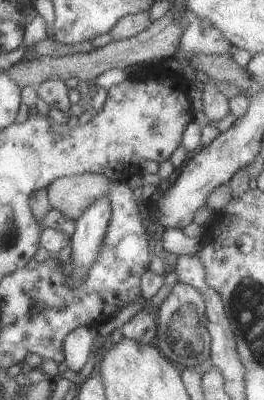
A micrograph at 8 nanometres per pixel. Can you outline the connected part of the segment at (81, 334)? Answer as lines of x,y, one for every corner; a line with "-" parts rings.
83,326
73,330
64,339
65,364
74,372
80,372
93,354
92,344
100,337
95,327

